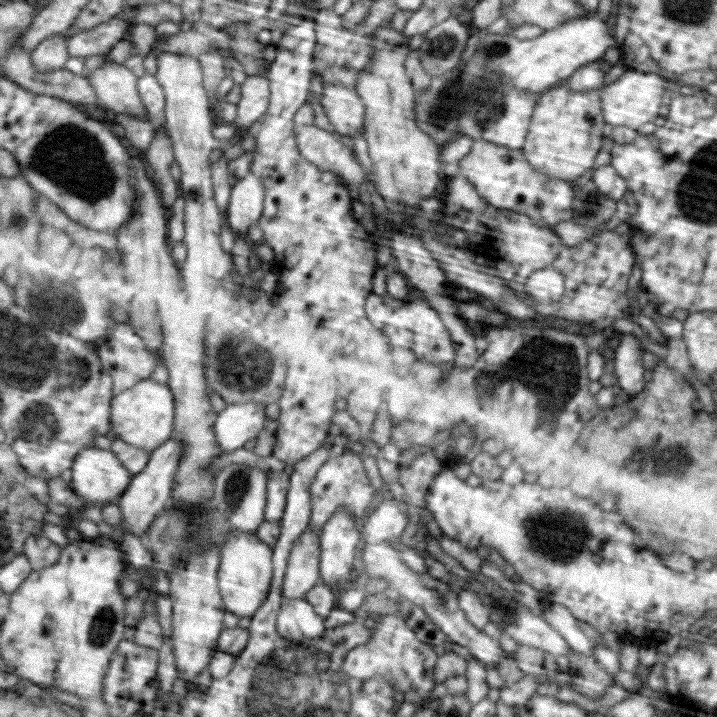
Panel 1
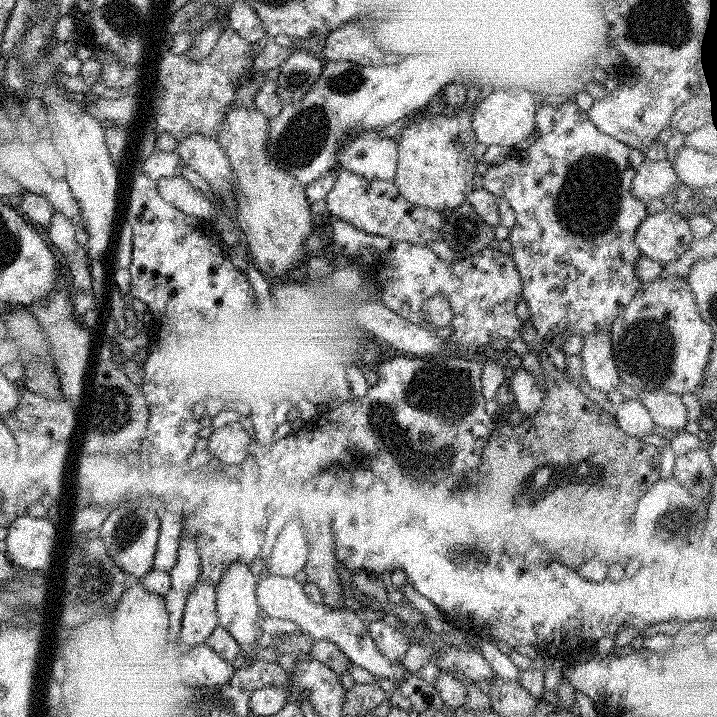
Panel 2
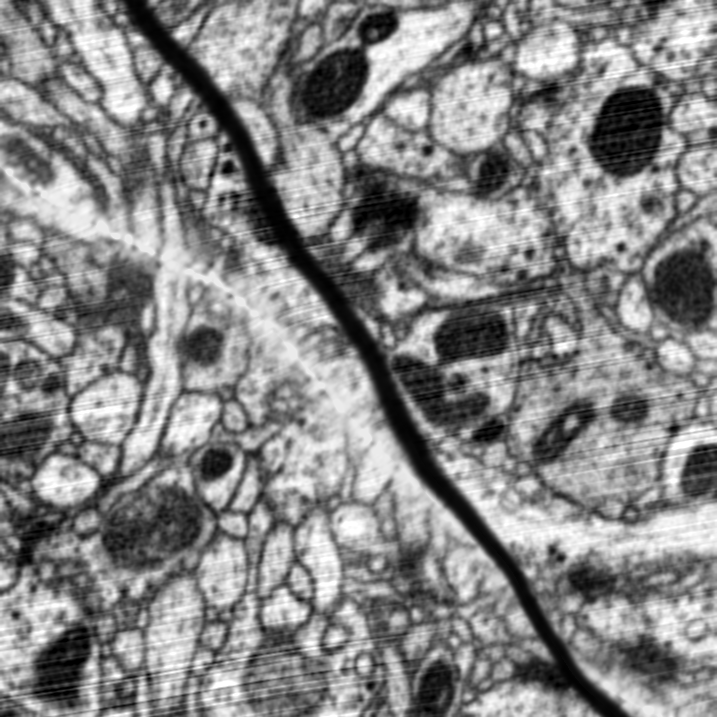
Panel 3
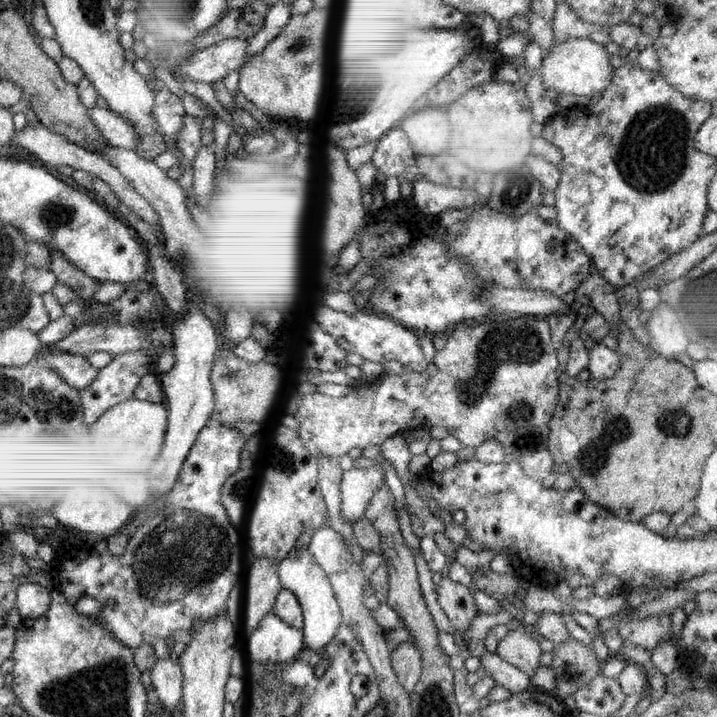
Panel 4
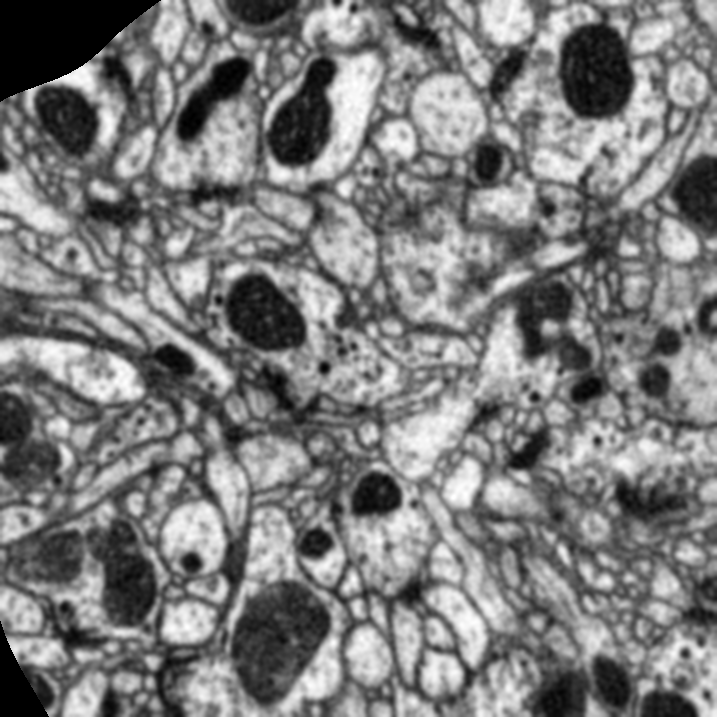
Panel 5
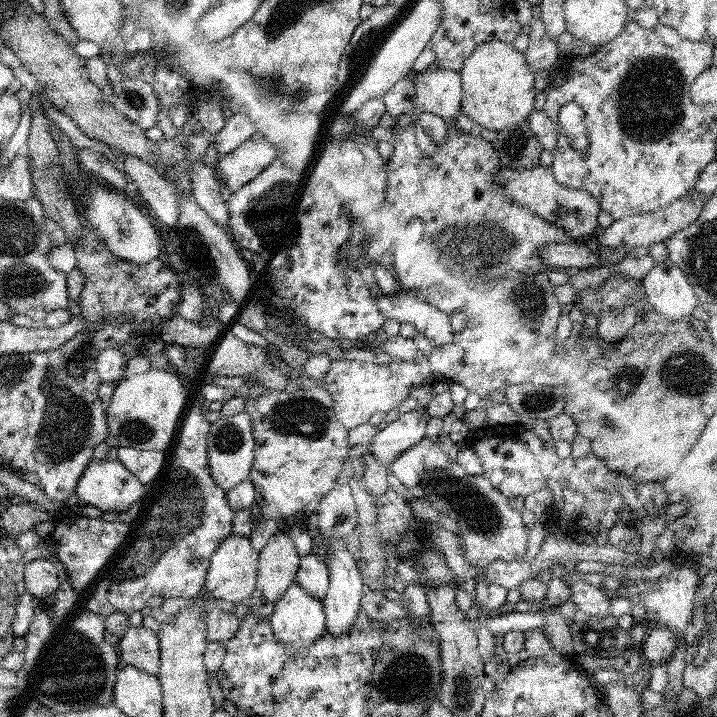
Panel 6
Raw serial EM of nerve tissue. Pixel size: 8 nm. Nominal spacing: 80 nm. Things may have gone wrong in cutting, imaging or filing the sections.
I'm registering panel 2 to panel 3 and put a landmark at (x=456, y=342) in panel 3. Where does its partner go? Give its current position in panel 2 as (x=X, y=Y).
(x=429, y=396)

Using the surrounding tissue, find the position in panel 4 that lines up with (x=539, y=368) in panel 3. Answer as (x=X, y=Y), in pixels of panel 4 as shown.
(x=575, y=382)

